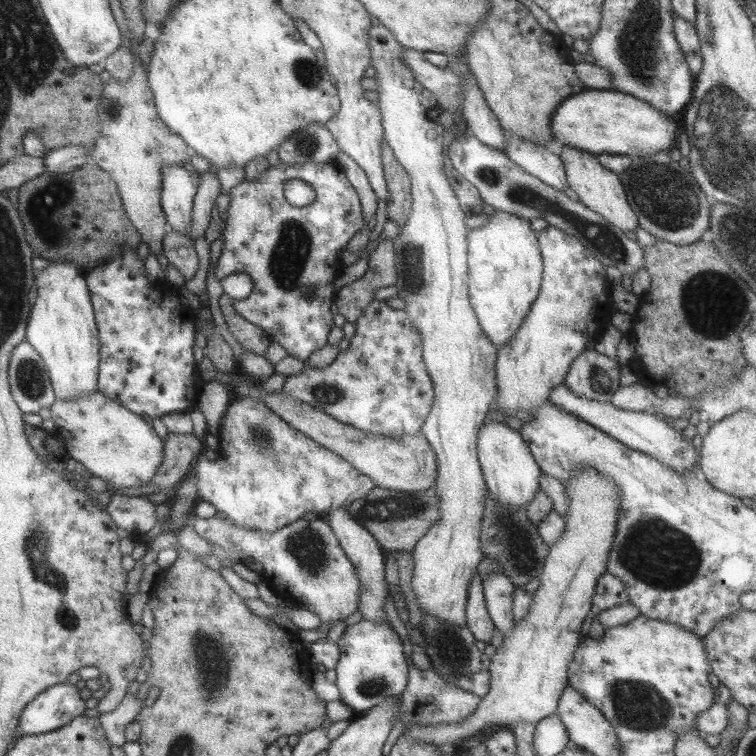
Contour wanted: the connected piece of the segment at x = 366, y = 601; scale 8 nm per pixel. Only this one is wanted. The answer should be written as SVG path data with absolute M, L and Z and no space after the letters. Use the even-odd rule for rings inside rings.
M347 506L340 508L333 508L326 512L322 517L332 527L333 533L337 536L340 546L345 550L346 556L352 562L360 581L360 596L358 603L358 612L362 615L364 620L370 622L385 622L391 625L384 613L384 604L390 596L385 581L385 562L386 551L380 546L380 543L374 538L374 535L358 520L352 518L347 511Z

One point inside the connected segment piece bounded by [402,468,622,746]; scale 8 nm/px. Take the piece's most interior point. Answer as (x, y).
(530, 670)

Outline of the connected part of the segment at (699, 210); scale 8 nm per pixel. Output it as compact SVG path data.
M669 152L633 157L632 164L619 177L638 216L639 227L656 239L684 246L708 236L713 201L700 190L690 168L673 161Z

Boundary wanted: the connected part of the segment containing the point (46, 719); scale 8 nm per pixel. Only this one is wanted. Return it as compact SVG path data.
M67 682L57 684L29 702L20 717L19 730L26 736L46 734L85 714L86 704L78 687Z

